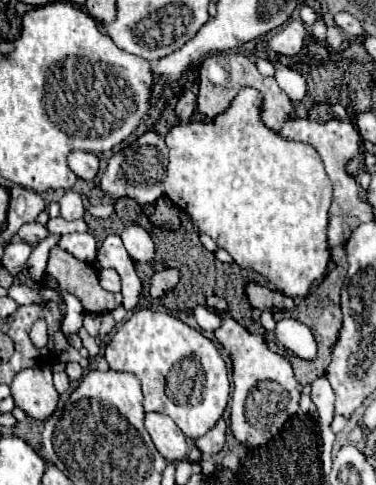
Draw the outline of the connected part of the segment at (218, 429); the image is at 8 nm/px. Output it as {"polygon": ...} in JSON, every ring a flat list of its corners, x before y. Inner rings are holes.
{"polygon":[[221,418,205,436,201,436,201,438,195,440,195,446,197,446,201,452,215,454,215,452,219,452,219,450,223,448,225,432,227,432,227,424,225,424,225,420]]}

